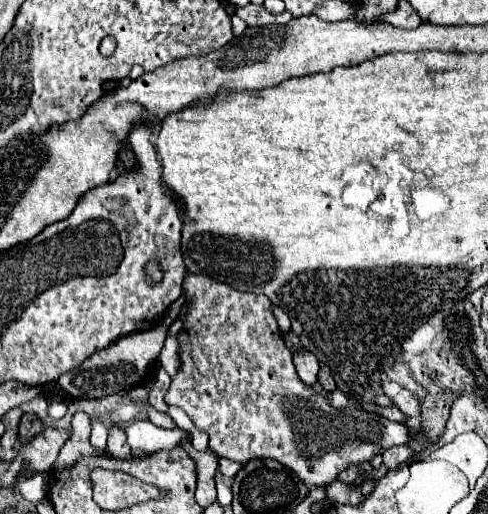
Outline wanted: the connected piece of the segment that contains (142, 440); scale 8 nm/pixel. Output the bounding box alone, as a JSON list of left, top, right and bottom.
[125,419,189,453]

